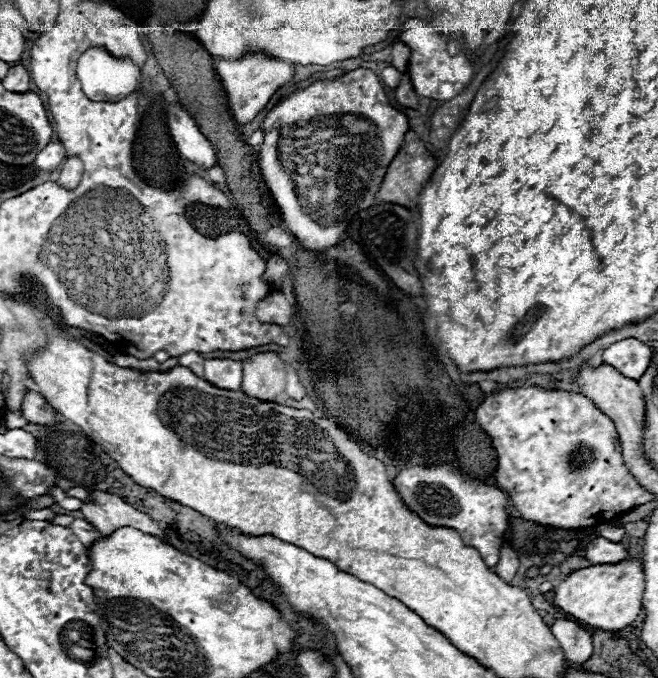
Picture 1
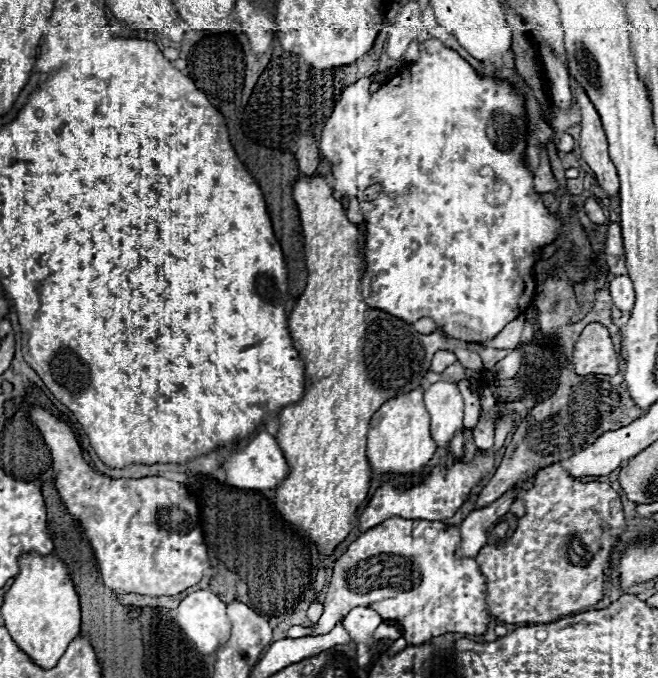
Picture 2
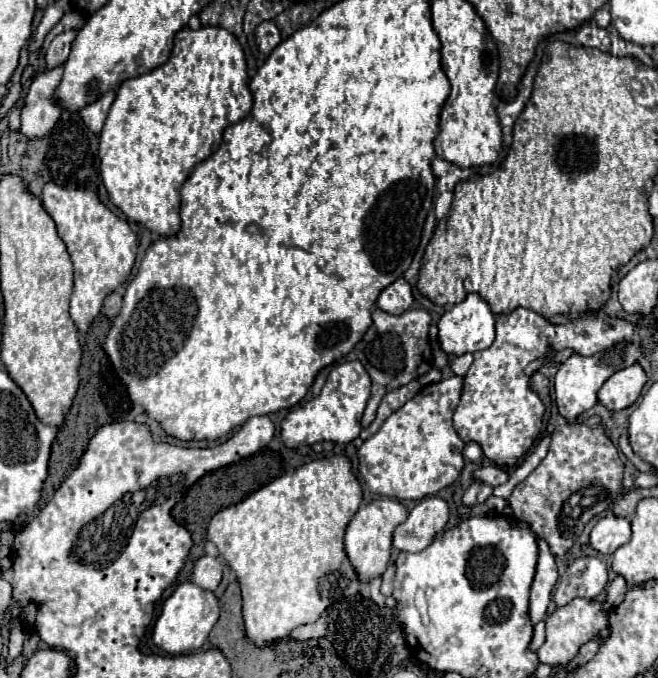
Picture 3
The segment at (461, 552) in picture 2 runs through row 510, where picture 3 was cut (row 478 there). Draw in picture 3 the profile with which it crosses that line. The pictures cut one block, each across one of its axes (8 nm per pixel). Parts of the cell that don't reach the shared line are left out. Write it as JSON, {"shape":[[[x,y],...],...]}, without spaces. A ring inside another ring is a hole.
{"shape":[[[482,466],[482,468],[478,468],[474,474],[474,480],[478,480],[478,482],[484,482],[484,484],[490,484],[490,486],[500,486],[500,484],[506,484],[508,482],[508,474],[506,474],[506,470],[502,470],[502,468],[498,468],[498,466]]]}

